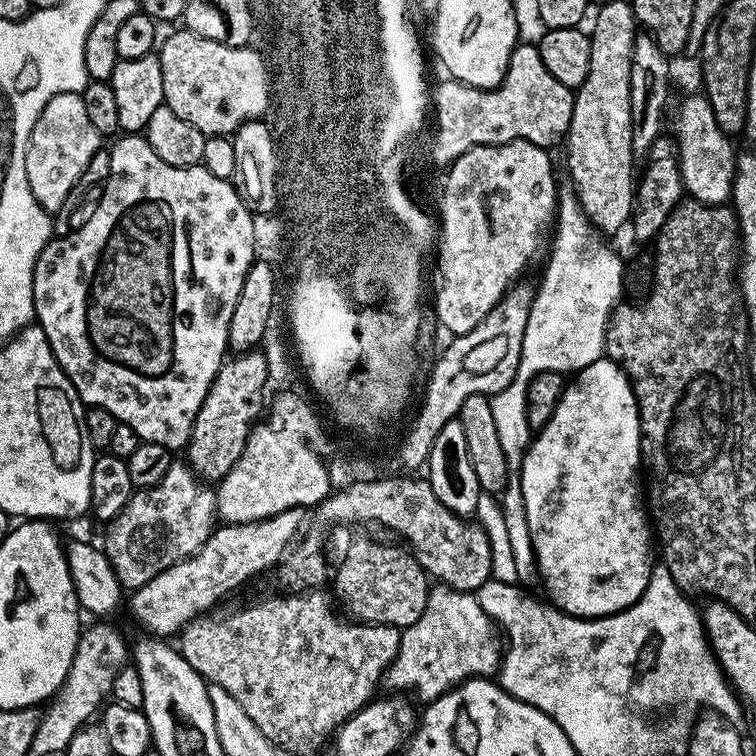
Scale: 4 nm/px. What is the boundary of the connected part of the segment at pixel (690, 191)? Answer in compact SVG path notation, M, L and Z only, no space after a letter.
M702 94L685 95L682 100L674 139L680 153L685 193L703 204L727 205L732 199L732 183L736 177L737 149L732 149L733 141L718 130L714 110L710 110L710 102Z

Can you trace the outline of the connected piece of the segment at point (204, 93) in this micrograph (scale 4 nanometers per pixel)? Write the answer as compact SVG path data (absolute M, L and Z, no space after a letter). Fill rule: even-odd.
M178 30L172 38L159 45L158 55L162 66L164 104L174 110L182 122L190 122L190 126L204 133L205 137L231 137L247 120L259 120L269 111L270 73L265 57L259 51L256 53L252 46L235 48L187 30Z

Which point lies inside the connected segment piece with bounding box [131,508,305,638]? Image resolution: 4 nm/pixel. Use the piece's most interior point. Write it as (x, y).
(235, 552)

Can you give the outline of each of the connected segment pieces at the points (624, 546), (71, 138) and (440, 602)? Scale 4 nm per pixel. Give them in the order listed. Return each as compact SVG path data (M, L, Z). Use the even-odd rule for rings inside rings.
M595 360L571 377L550 422L529 443L518 479L538 576L552 595L551 603L569 616L595 618L612 616L638 602L654 567L654 532L642 503L640 411L632 383L613 360Z
M63 92L50 98L50 102L46 102L38 122L34 122L34 130L30 134L30 142L26 150L26 176L34 198L43 206L45 212L59 213L60 207L75 193L72 191L78 188L86 166L90 166L90 158L94 158L94 154L101 151L100 143L102 143L101 134L98 130L94 130L90 117L86 115L86 102L81 93Z
M447 586L436 587L428 593L422 618L418 618L418 622L401 631L400 639L395 645L396 652L394 651L392 656L392 665L388 667L382 681L385 689L392 688L388 690L396 694L411 694L417 701L420 699L424 700L423 702L437 700L444 692L455 688L457 684L463 684L465 680L495 677L499 673L502 659L502 640L498 635L497 625L493 624L492 619L482 610L475 595Z

